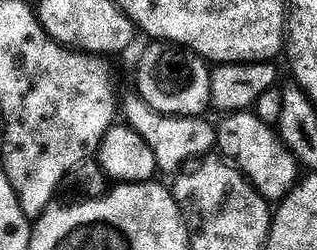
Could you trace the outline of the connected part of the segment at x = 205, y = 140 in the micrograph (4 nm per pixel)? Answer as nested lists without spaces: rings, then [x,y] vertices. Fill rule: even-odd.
[[[131,94],[127,101],[122,101],[121,116],[125,119],[126,127],[131,131],[141,134],[145,142],[155,155],[155,167],[160,173],[174,177],[180,171],[186,160],[191,160],[194,156],[203,156],[206,152],[215,152],[217,148],[217,128],[214,123],[210,124],[207,118],[198,116],[163,116],[154,112],[138,94]],[[175,172],[175,173],[174,173]]]

